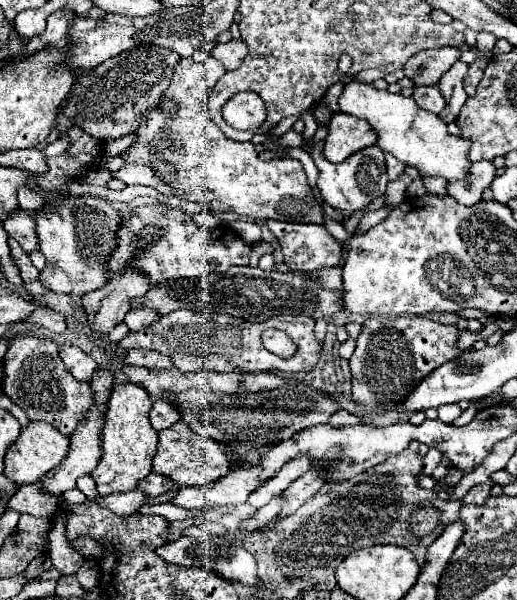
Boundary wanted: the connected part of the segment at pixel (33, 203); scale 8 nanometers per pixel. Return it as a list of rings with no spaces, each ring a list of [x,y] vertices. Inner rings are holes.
[[[21,186],[17,190],[17,200],[19,200],[19,208],[23,208],[23,210],[39,210],[45,202],[37,192],[33,192],[25,186]]]

